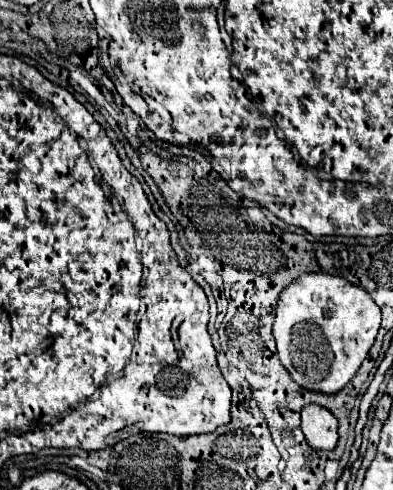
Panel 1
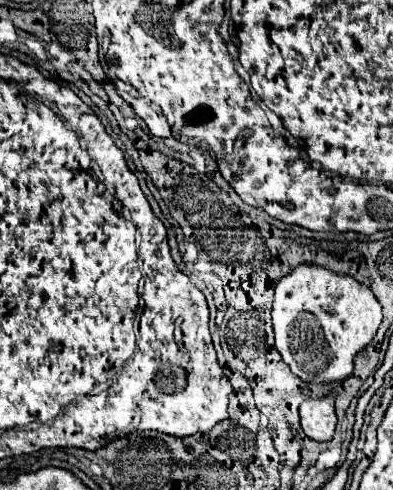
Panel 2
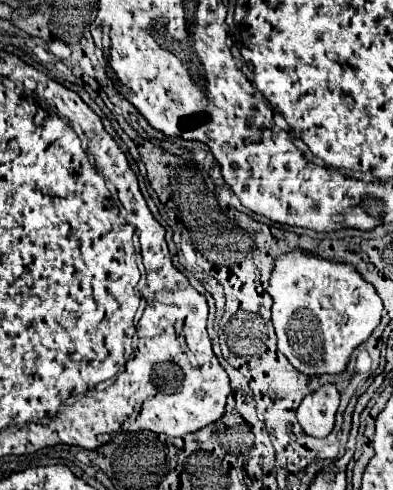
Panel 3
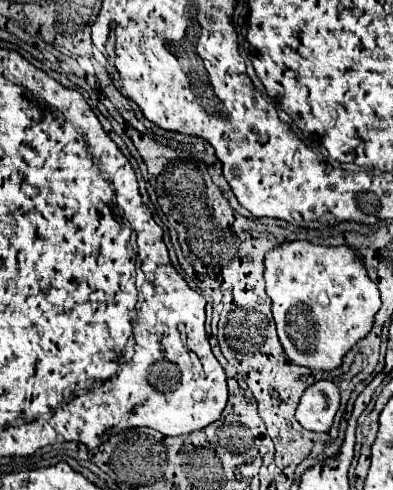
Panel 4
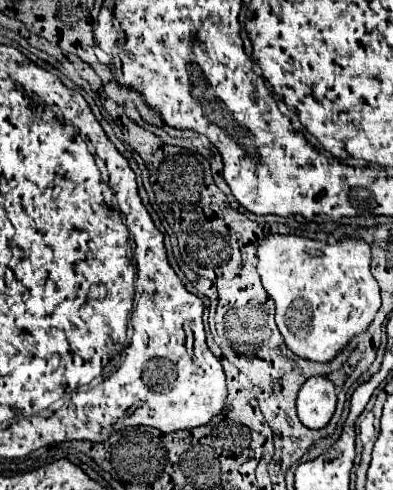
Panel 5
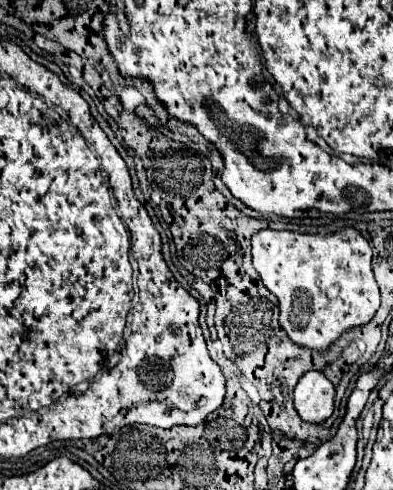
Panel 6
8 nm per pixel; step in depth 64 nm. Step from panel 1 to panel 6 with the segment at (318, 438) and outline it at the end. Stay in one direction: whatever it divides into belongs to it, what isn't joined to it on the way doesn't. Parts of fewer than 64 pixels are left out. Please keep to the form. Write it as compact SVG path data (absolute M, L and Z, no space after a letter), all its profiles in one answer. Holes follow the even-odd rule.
M320 370L302 374L294 388L294 406L306 422L322 422L334 410L334 386Z

